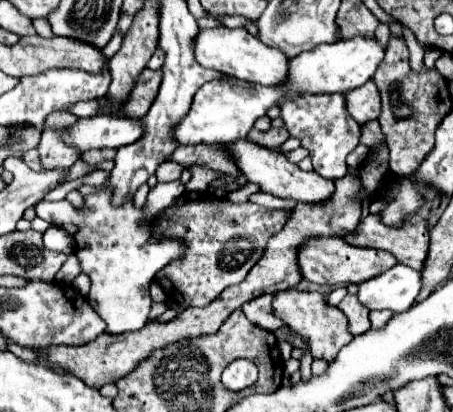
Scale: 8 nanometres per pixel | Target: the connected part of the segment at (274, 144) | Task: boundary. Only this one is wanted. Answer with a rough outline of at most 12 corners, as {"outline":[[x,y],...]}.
{"outline":[[270,128],[268,132],[250,130],[248,140],[278,148],[288,138],[286,128]]}

